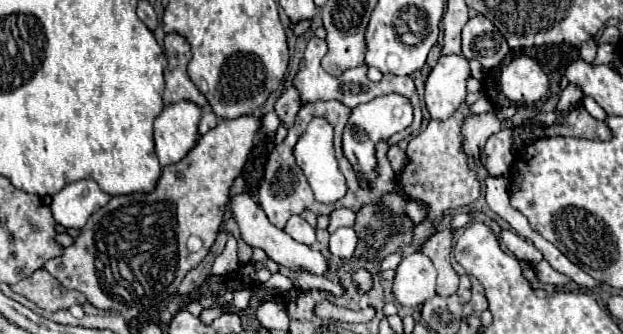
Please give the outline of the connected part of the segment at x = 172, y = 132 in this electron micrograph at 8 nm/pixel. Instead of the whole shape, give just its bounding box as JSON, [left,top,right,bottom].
[155,102,201,168]

